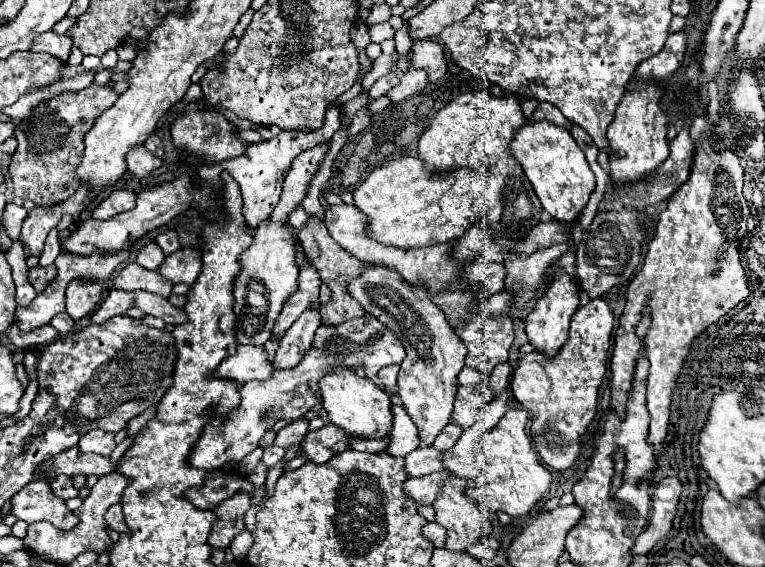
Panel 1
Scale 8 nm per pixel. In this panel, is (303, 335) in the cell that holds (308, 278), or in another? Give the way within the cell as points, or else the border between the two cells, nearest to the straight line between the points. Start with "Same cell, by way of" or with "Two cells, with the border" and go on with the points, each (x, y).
Two cells, with the border (285, 334), (285, 331), (288, 331), (291, 325), (304, 312), (319, 309)

